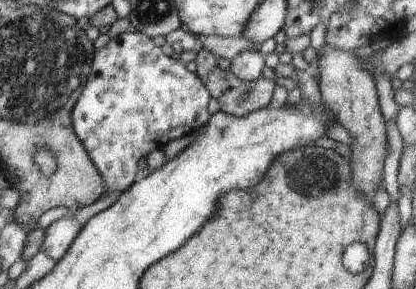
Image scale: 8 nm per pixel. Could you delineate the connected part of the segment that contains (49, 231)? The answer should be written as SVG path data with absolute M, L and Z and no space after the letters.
M65 217L51 223L45 229L46 237L41 250L55 262L59 262L83 227L84 225L79 224L75 217Z

